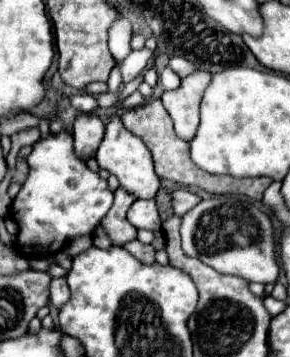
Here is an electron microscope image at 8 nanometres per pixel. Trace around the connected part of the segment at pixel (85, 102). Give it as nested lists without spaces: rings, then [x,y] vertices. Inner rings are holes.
[[[74,94],[74,96],[70,96],[70,104],[72,104],[72,108],[76,108],[78,112],[84,112],[84,114],[92,114],[98,106],[94,96],[90,96],[90,94]]]

